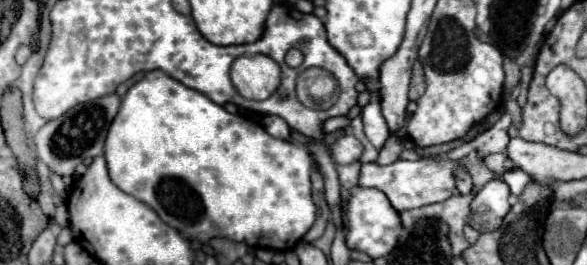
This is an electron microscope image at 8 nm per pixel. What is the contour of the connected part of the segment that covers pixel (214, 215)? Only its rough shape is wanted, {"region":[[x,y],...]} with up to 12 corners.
{"region":[[164,71],[124,95],[112,183],[188,239],[292,249],[310,153]]}

